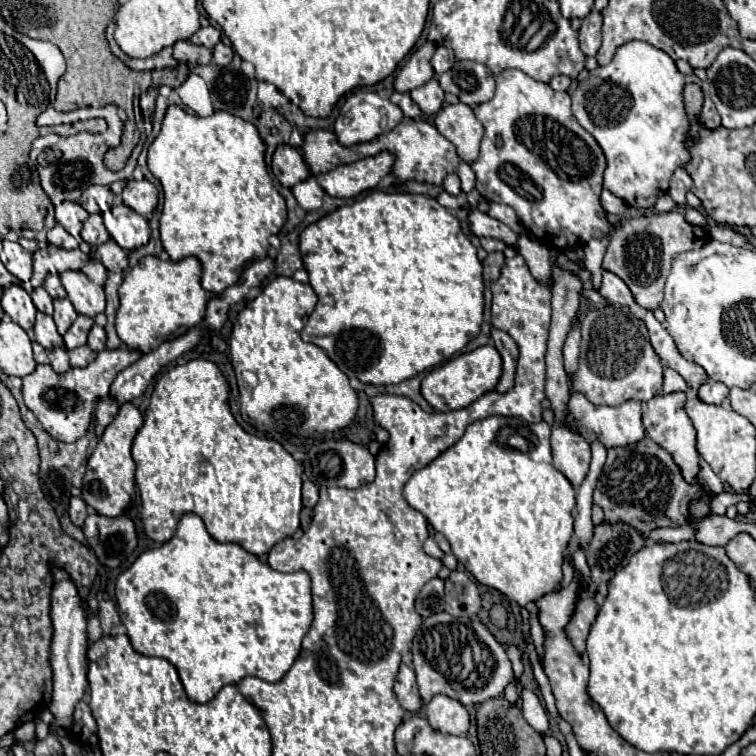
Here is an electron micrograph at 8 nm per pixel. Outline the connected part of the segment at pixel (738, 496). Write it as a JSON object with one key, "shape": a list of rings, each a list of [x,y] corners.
{"shape":[[[719,493],[719,495],[715,495],[713,501],[711,501],[711,513],[723,515],[729,505],[737,505],[737,503],[741,501],[750,504],[754,502],[754,500],[751,499],[749,495],[745,495],[745,493]]]}

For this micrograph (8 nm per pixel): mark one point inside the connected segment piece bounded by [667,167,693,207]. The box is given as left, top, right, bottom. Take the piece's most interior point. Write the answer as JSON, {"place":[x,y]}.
{"place":[681,183]}

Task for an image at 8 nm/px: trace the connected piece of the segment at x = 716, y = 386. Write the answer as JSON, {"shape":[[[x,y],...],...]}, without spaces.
{"shape":[[[705,381],[701,387],[699,387],[699,391],[697,391],[697,397],[699,399],[703,399],[705,403],[713,403],[713,405],[719,405],[725,397],[727,397],[727,393],[729,393],[729,387],[725,385],[725,383],[721,383],[721,381]]]}

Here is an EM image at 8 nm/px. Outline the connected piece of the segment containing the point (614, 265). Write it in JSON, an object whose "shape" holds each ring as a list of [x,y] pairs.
{"shape":[[[681,211],[669,213],[653,213],[653,215],[639,215],[631,219],[623,219],[613,231],[603,259],[603,281],[599,287],[601,297],[605,297],[611,305],[633,305],[635,301],[643,309],[655,309],[663,301],[663,287],[669,275],[671,259],[689,249],[697,249],[709,241],[709,233],[703,227],[687,223]]]}

